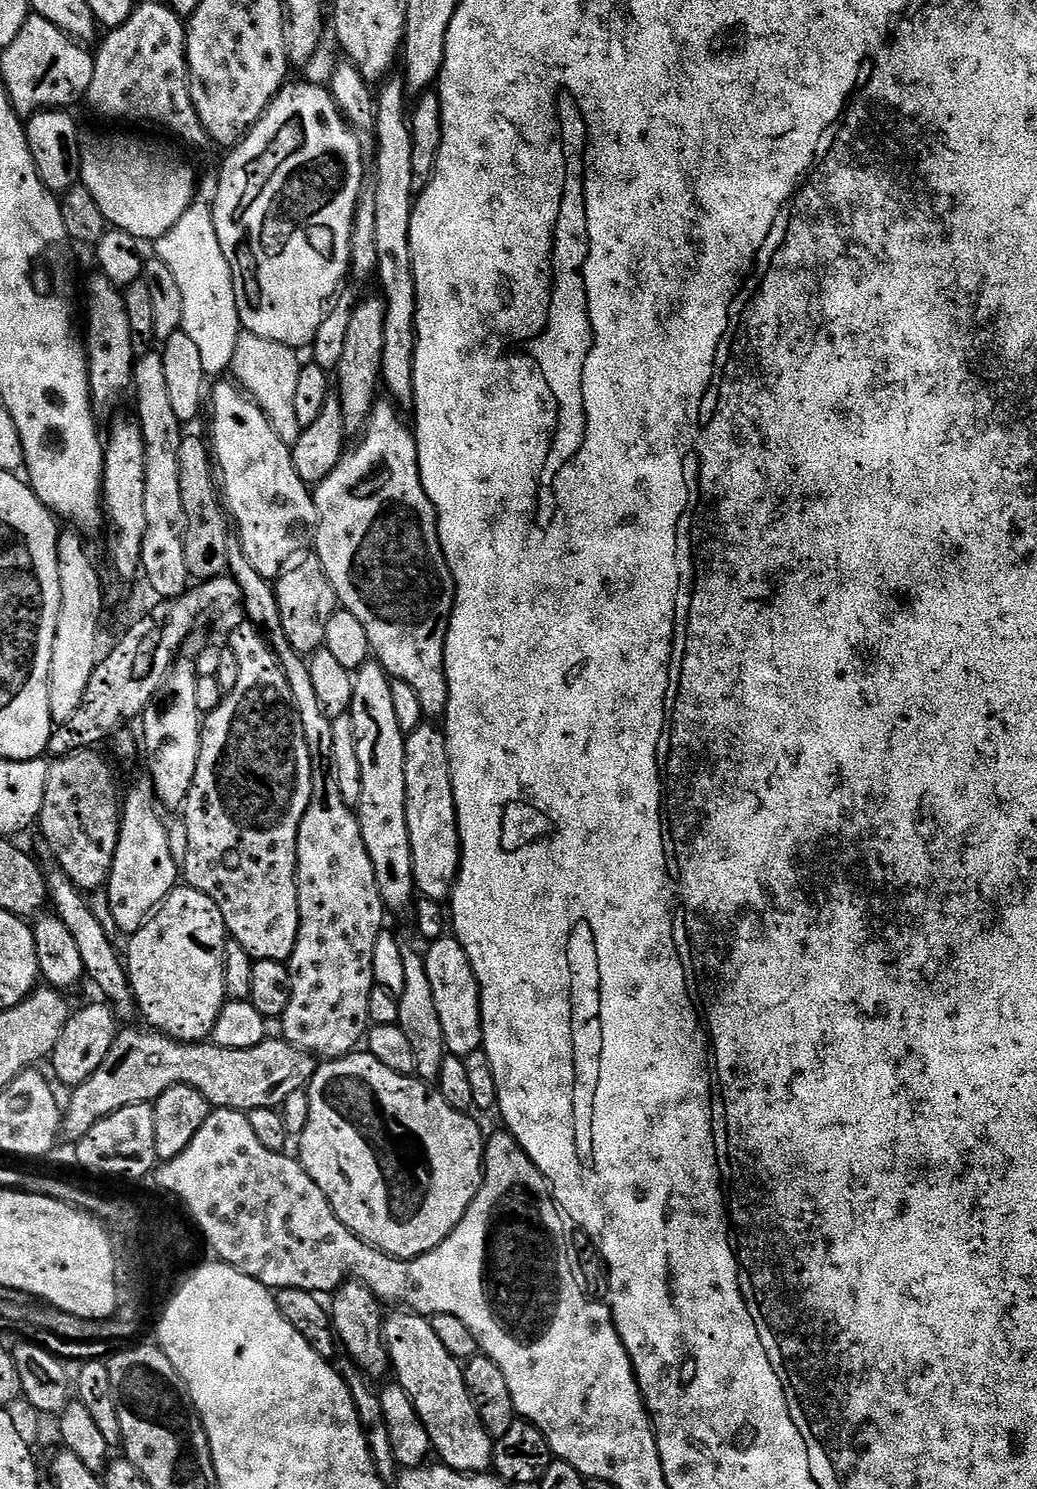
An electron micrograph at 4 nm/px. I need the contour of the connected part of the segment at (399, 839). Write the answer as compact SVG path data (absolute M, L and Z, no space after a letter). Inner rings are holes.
M375 662L363 664L354 674L354 692L348 717L354 724L354 750L358 750L358 766L362 769L362 798L354 811L366 842L366 854L374 866L380 897L389 913L411 909L417 895L412 877L410 826L406 826L406 733L398 726L392 705L390 679Z

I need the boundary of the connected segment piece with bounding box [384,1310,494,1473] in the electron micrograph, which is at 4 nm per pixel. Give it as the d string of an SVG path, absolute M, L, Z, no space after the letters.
M396 1310L384 1320L384 1345L388 1347L388 1359L395 1383L410 1394L426 1434L430 1434L432 1451L439 1463L462 1473L487 1473L492 1468L493 1437L482 1426L474 1402L466 1390L461 1361L452 1357L450 1350L442 1346L435 1336L431 1319L411 1310Z

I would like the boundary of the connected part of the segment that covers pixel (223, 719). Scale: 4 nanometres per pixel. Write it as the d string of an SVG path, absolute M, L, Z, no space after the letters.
M241 622L226 640L234 658L238 658L238 686L230 690L221 699L220 705L213 712L203 717L200 725L200 749L198 750L198 770L194 770L194 786L190 786L188 798L182 805L182 819L186 826L186 862L182 865L182 880L187 887L198 890L218 906L222 914L222 922L227 935L250 954L253 962L269 960L270 962L287 962L292 957L292 951L300 929L298 914L298 886L296 885L296 851L298 850L298 830L302 818L306 814L306 806L310 806L310 790L312 789L312 763L310 750L304 741L300 725L296 723L296 709L290 699L290 686L276 657L271 644L264 639L259 628L252 624Z

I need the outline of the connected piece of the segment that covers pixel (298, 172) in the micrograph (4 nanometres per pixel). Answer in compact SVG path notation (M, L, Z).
M285 83L280 93L270 102L268 109L261 114L259 122L252 125L248 129L247 136L225 155L228 157L220 168L220 181L216 184L216 201L211 201L210 207L214 218L214 230L218 230L218 242L222 246L222 254L226 254L226 262L230 262L243 331L258 334L258 338L266 338L270 342L303 350L311 345L318 326L322 326L322 318L330 301L341 291L340 283L343 282L344 276L346 280L350 272L352 219L356 216L356 203L365 191L364 148L360 145L361 137L340 115L338 106L327 87L319 88L316 84L292 83Z

